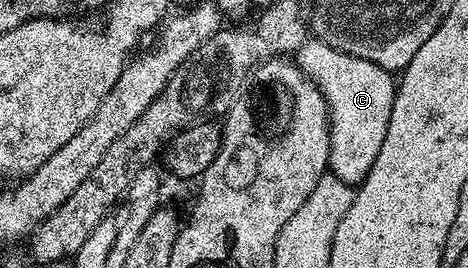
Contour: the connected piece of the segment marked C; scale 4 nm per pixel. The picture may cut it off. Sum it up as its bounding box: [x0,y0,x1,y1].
[293,37,397,187]

